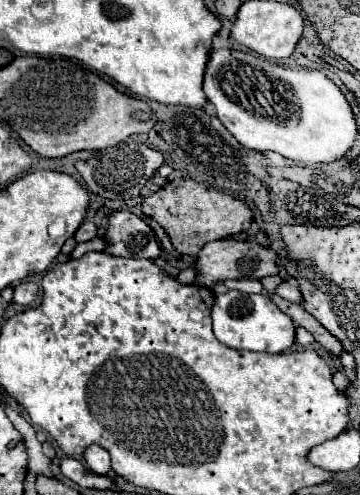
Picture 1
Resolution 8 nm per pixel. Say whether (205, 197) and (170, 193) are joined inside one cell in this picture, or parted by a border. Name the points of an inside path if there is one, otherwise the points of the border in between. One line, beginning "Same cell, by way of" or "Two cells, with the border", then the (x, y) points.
Same cell, by way of (187, 197)

